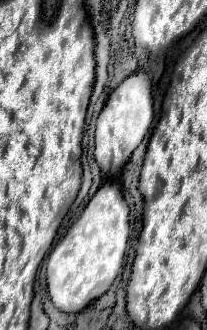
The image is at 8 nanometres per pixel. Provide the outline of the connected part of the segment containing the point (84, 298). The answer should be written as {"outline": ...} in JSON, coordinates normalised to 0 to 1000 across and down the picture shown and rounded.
{"outline":[[[502,555],[435,603],[396,658],[329,694],[300,730],[251,755],[222,809],[232,888],[271,936],[386,948],[415,924],[522,882],[599,803],[599,767],[628,724],[628,633],[570,555]]]}

